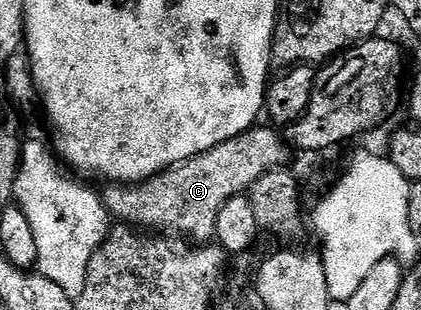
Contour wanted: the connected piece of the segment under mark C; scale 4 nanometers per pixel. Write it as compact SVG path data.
M256 125L189 161L167 168L152 179L130 185L104 186L102 202L111 217L119 218L120 224L150 229L155 233L174 233L179 237L192 235L195 241L206 240L203 239L206 235L211 237L215 234L215 218L225 201L250 192L254 183L265 177L265 173L288 162L288 144L285 139L283 144L279 135L282 134L270 126Z

